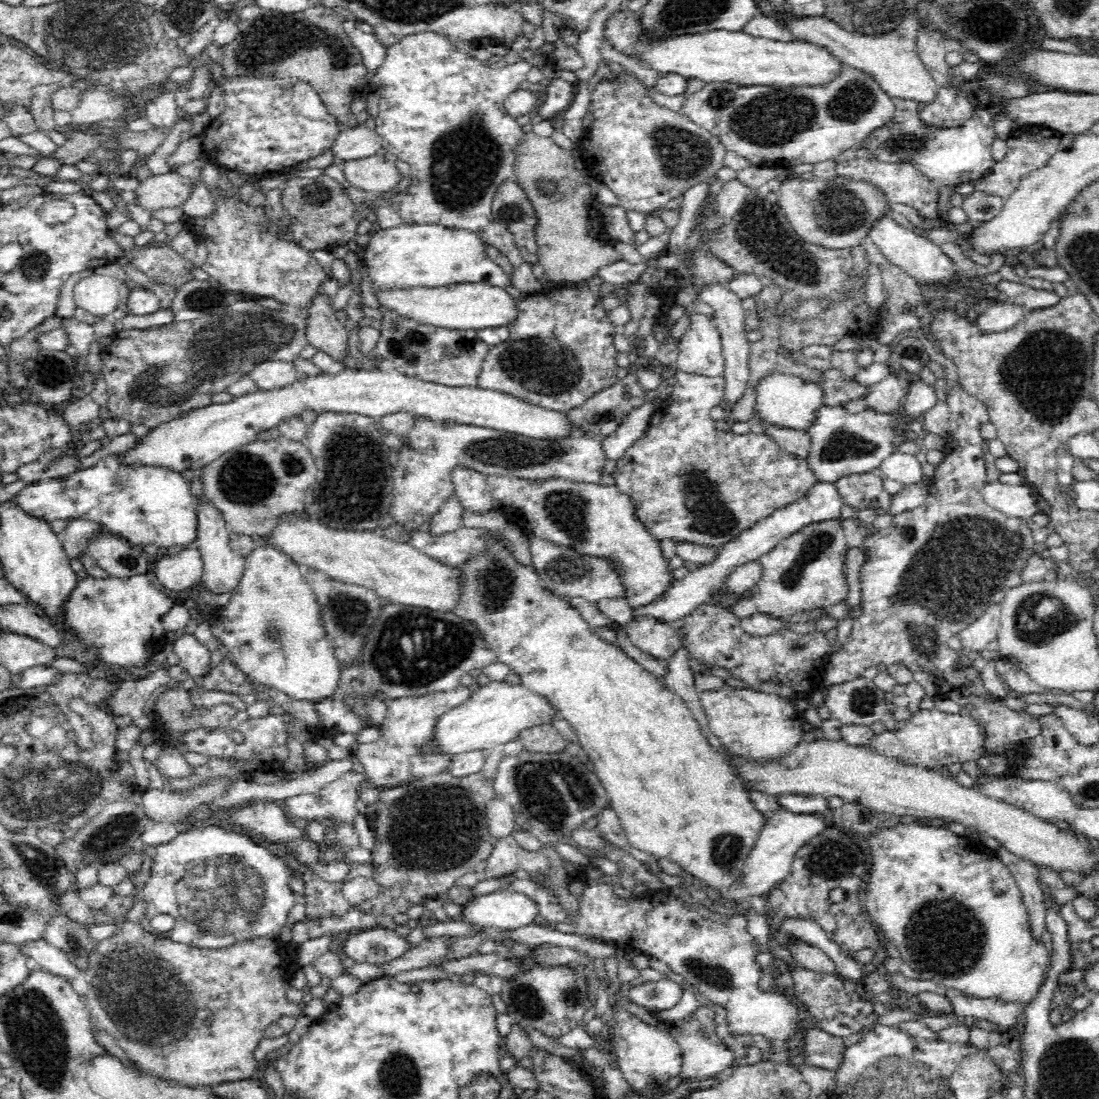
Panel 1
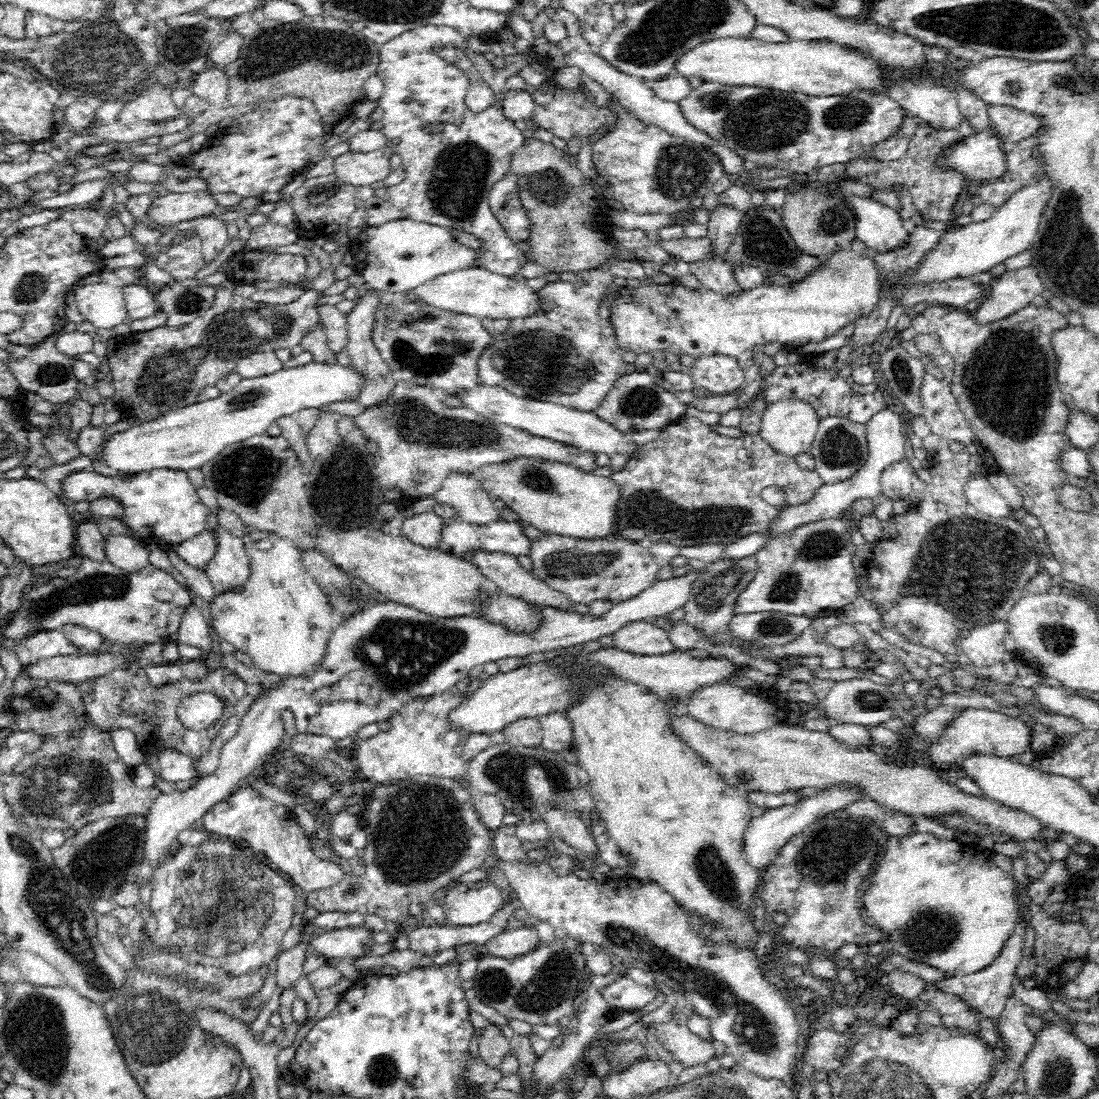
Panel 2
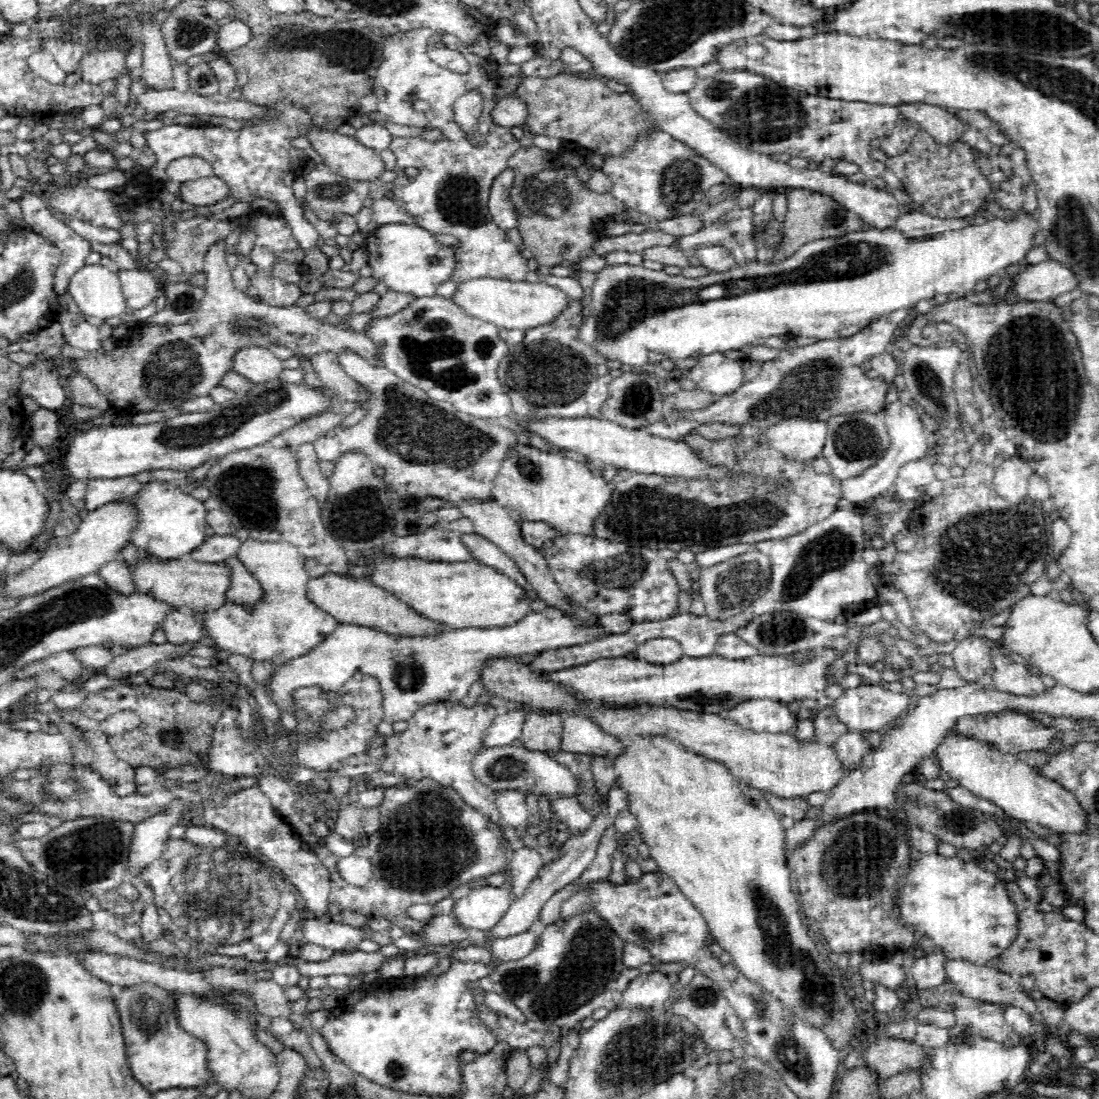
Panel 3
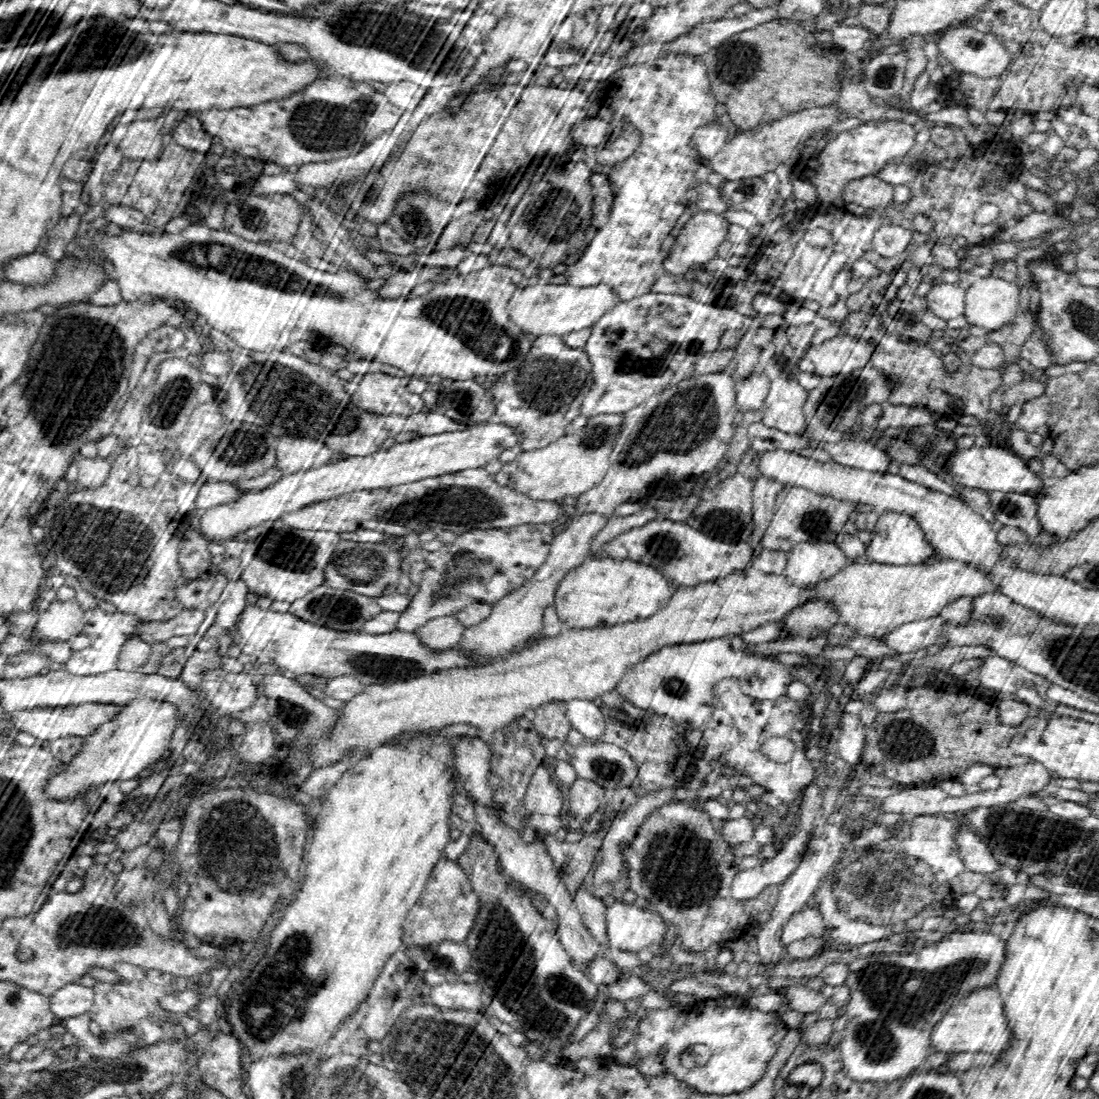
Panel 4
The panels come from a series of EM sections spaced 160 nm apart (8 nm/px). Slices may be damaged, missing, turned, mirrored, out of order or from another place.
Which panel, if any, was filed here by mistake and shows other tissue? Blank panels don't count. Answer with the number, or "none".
none

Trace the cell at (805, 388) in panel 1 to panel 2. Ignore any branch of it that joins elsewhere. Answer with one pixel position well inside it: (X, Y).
(790, 426)

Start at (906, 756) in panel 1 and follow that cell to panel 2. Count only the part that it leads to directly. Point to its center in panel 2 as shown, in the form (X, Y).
(976, 733)

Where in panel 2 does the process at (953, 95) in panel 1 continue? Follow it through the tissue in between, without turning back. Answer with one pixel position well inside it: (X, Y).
(936, 193)

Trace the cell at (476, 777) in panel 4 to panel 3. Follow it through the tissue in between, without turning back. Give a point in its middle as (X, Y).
(579, 851)

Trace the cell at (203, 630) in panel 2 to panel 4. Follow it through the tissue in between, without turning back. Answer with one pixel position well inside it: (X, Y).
(914, 636)

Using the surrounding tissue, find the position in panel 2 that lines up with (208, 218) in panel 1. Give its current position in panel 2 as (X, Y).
(206, 228)

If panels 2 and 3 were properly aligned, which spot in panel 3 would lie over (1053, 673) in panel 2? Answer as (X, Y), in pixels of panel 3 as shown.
(1038, 670)

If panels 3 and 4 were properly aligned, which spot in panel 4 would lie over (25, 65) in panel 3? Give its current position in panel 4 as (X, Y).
(1059, 65)

